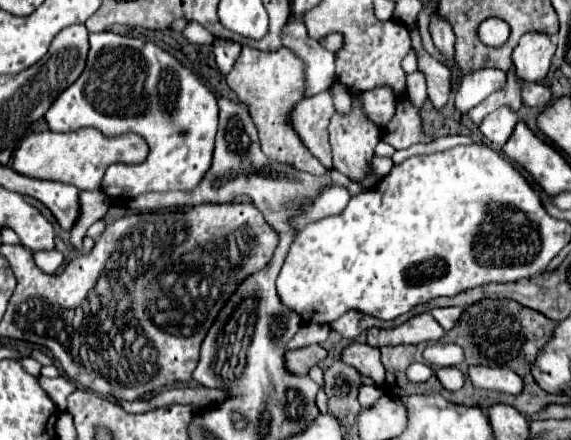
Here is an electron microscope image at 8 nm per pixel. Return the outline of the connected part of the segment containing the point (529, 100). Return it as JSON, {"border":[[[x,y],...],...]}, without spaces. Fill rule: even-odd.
{"border":[[[523,81],[523,91],[521,91],[521,97],[523,97],[523,103],[529,105],[529,107],[547,107],[551,103],[551,89],[541,85],[541,83],[527,83]]]}

